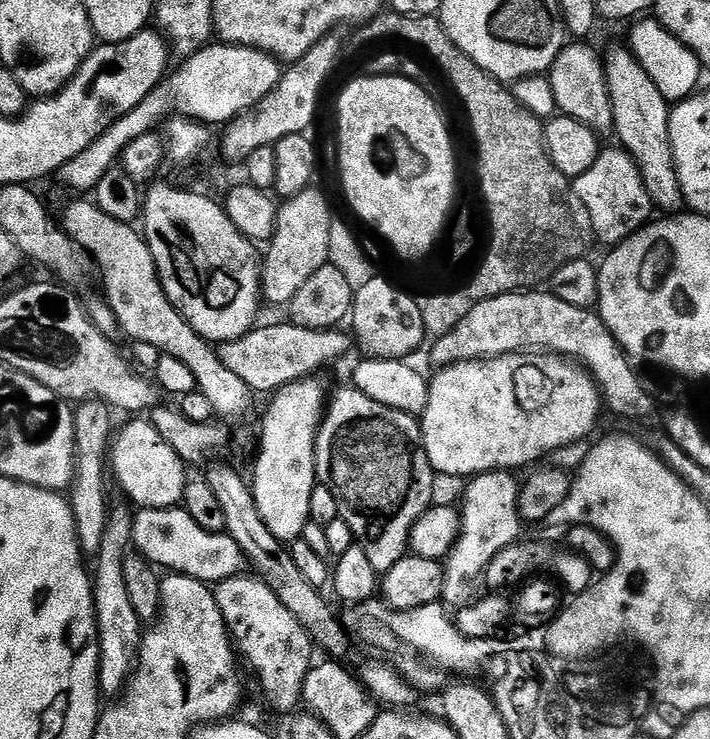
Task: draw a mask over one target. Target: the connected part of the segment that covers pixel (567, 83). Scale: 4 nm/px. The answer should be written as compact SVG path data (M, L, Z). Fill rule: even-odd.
M568 42L550 69L550 83L553 86L557 109L563 115L582 122L597 134L611 133L614 122L614 110L608 93L608 76L604 72L604 66L602 56L599 56L588 42Z

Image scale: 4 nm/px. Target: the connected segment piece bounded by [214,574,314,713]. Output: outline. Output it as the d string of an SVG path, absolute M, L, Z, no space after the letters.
M255 575L231 576L228 580L223 580L220 584L215 585L214 591L224 625L228 628L228 635L234 641L239 655L241 652L248 659L249 666L256 671L256 676L260 679L260 688L264 691L269 706L277 708L280 712L293 711L292 713L295 713L297 711L295 708L299 709L302 704L304 676L314 664L312 637L300 625L298 618L294 618L294 614L290 614L290 610L286 610L286 606L282 606L282 602L278 602L274 590L270 590L270 586L266 586Z

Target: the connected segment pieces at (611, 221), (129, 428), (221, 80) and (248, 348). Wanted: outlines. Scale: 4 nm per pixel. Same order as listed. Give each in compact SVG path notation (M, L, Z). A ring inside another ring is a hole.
M622 148L601 149L599 158L584 174L572 182L572 194L588 212L597 238L607 246L615 246L635 233L651 219L654 205L645 190L641 174L631 156Z
M132 418L128 425L118 431L110 440L110 472L120 483L120 488L136 503L137 509L142 508L175 508L184 499L184 482L186 479L186 462L173 450L166 442L166 438L162 438L162 434L158 434L158 430L147 419Z
M214 42L187 57L178 71L160 86L156 87L146 98L138 104L132 111L128 111L122 119L118 119L104 131L98 139L90 144L77 158L63 165L60 171L60 178L70 188L78 190L80 194L93 191L102 177L111 171L117 163L119 156L134 138L140 138L142 134L153 131L156 124L172 109L188 116L187 119L198 121L208 126L212 124L225 125L237 118L246 111L255 109L277 86L282 75L281 63L269 52L264 52L258 48L242 47L223 42Z
M291 322L260 327L253 327L244 336L221 343L218 348L223 365L231 373L238 374L256 394L275 394L279 388L293 384L295 380L311 377L323 364L332 364L339 356L346 355L348 347L354 344L353 337L340 328L303 328Z

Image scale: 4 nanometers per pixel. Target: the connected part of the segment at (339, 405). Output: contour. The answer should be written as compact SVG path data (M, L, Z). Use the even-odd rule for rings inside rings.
M347 387L333 400L331 397L326 412L327 419L332 419L340 427L332 440L330 487L340 507L339 519L344 519L345 526L356 539L353 541L363 550L366 558L370 558L370 566L374 566L376 573L383 574L409 551L408 535L412 532L414 522L431 505L436 472L424 449L424 437L420 434L420 420L417 417L390 406L382 406L382 402L359 396L355 387Z

